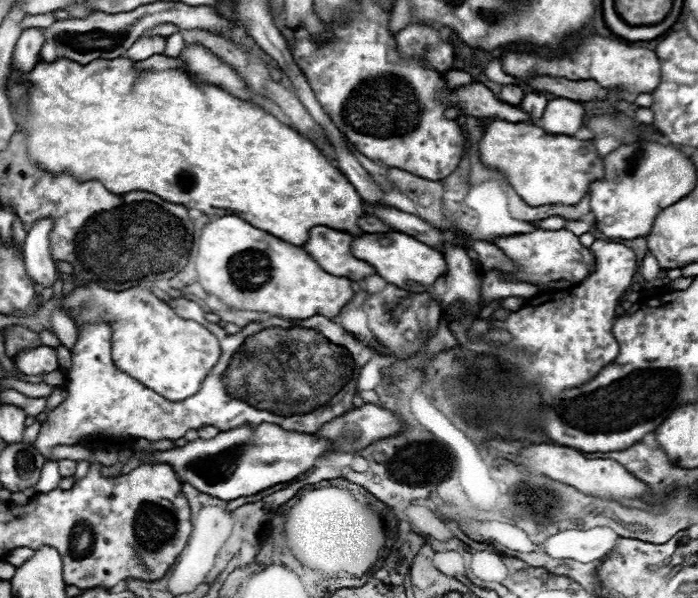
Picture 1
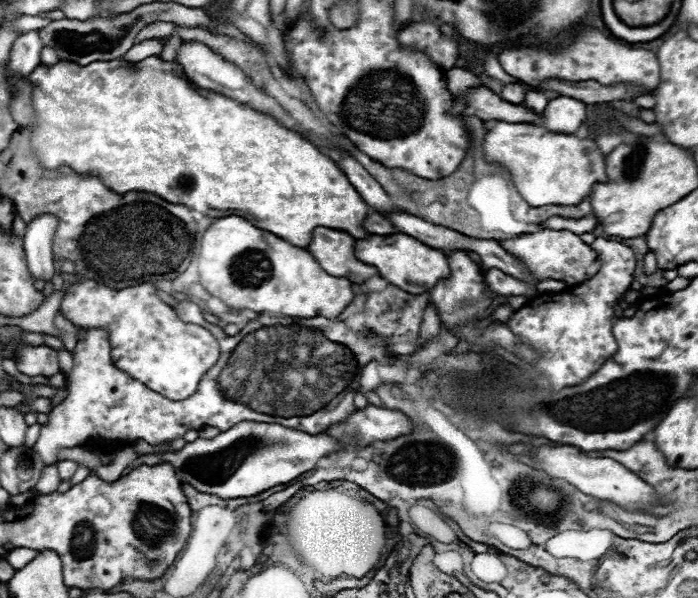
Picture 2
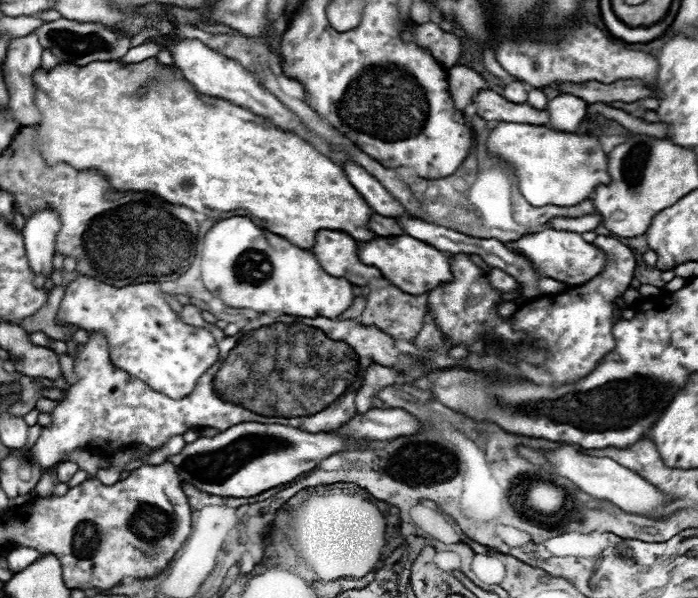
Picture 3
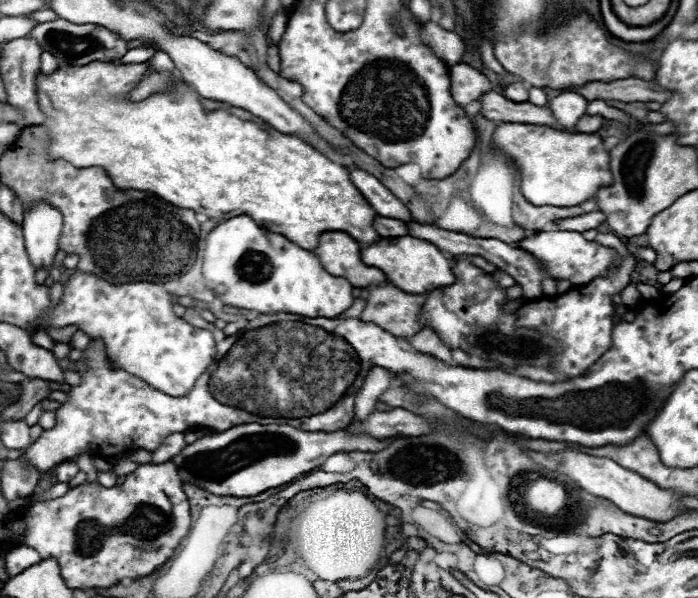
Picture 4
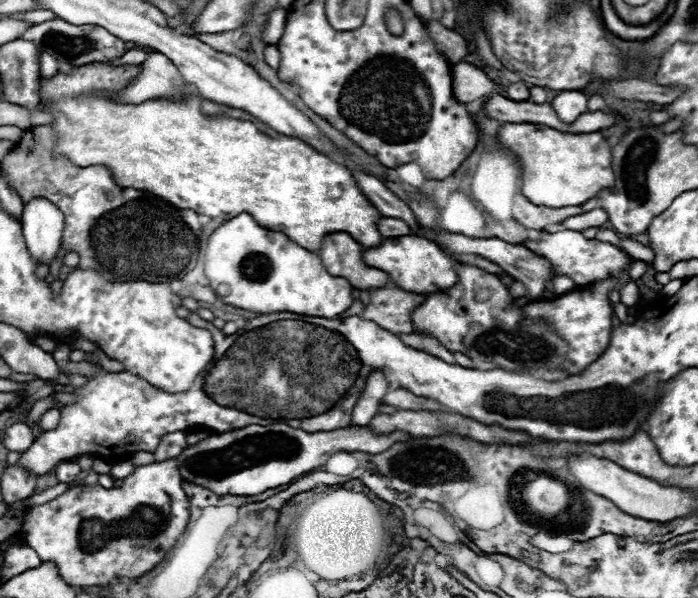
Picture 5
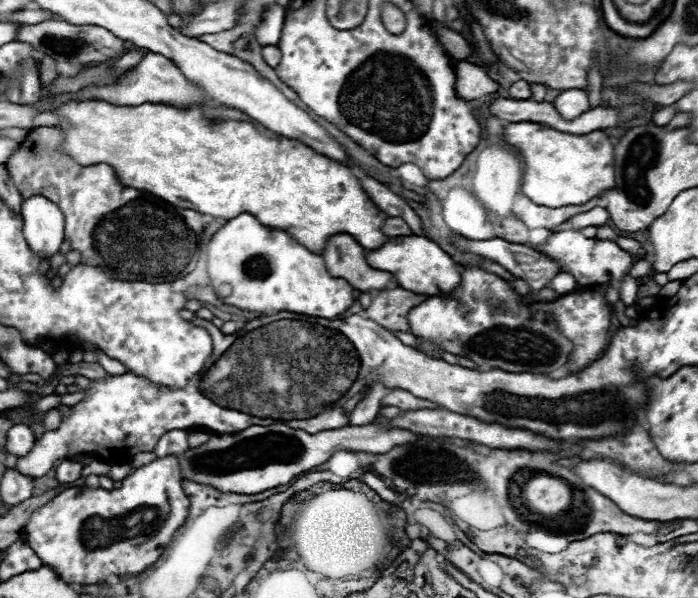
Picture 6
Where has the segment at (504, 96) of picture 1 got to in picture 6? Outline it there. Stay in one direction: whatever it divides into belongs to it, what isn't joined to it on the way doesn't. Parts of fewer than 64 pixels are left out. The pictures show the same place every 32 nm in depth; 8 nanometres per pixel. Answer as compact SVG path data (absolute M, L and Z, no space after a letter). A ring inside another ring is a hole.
M518 80L518 82L514 82L514 84L508 88L508 94L510 94L510 98L514 98L514 100L528 100L528 98L532 96L532 88L530 88L530 84L528 84L526 80Z

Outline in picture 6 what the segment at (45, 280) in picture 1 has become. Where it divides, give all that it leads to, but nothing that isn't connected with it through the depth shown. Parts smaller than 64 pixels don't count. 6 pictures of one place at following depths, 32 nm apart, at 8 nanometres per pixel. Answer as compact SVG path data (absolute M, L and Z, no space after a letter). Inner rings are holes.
M30 196L22 200L24 238L32 252L40 258L54 256L64 240L64 214L62 210L44 196Z

